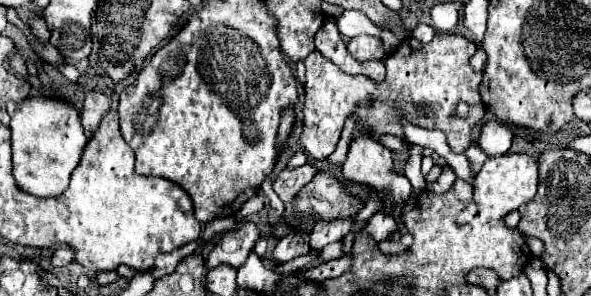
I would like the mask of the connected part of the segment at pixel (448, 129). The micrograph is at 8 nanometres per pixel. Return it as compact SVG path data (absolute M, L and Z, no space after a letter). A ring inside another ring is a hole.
M436 32L434 40L425 44L409 37L401 43L398 52L387 56L384 82L376 84L370 78L340 72L330 60L326 60L318 50L314 50L304 60L306 100L300 134L300 144L304 152L314 160L326 160L336 150L344 120L356 108L358 120L364 122L364 126L374 138L382 134L394 134L402 138L400 120L408 118L412 124L421 128L444 131L452 152L464 152L474 142L472 130L482 124L482 118L486 114L478 96L482 72L474 72L468 62L474 52L476 46L472 42L468 42L464 36L450 32ZM458 102L466 102L470 106L466 118L456 114Z

